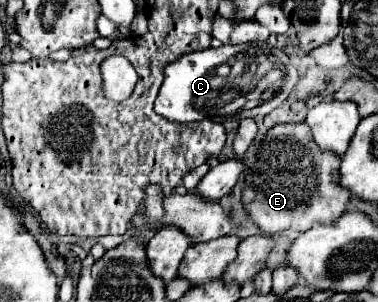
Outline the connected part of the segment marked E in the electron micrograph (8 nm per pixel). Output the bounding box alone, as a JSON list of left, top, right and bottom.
[243,123,351,233]

